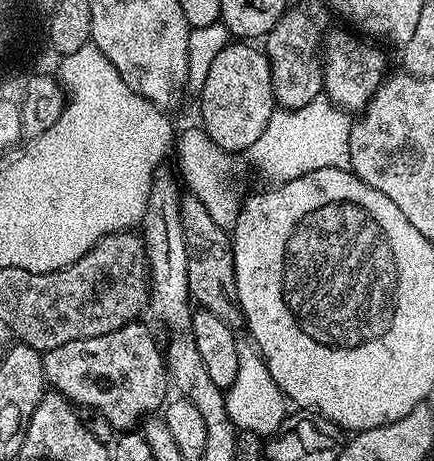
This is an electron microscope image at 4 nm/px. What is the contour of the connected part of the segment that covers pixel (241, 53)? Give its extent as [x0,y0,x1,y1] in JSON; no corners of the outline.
[201,43,275,155]

